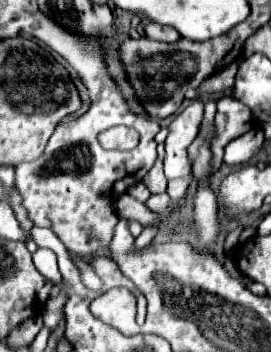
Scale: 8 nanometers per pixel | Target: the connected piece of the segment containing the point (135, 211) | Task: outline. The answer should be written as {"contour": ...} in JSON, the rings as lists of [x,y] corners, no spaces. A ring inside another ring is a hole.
{"contour":[[[121,195],[119,199],[115,199],[113,203],[115,207],[115,213],[117,217],[129,217],[129,219],[135,219],[139,221],[141,225],[149,225],[151,221],[159,221],[159,215],[149,211],[143,203],[139,203],[137,199],[133,199],[131,195]]]}

